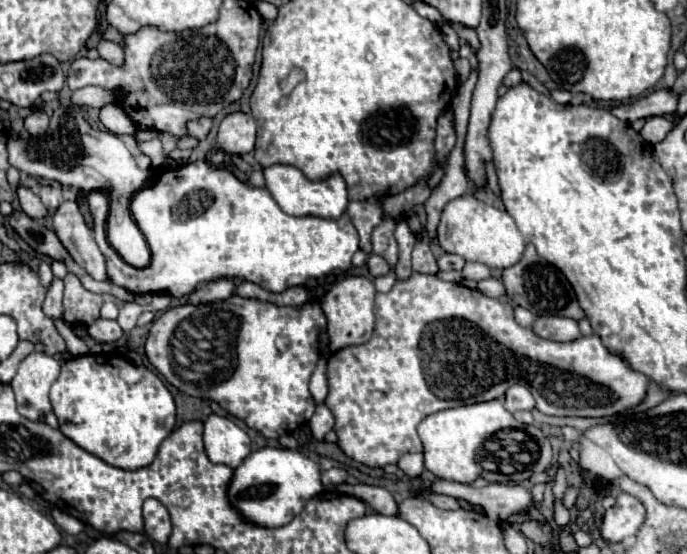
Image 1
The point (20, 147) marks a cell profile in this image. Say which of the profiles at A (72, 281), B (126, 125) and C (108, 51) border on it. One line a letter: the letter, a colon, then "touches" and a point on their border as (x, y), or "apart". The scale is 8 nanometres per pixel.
A: apart
B: touches (115, 134)
C: apart

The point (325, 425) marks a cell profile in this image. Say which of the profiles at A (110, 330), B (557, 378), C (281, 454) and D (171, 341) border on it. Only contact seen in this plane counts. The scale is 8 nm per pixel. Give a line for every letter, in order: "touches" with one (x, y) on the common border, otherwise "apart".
A: apart
B: touches (332, 414)
C: apart
D: touches (312, 414)

